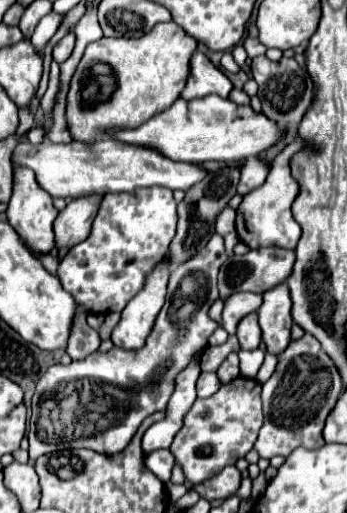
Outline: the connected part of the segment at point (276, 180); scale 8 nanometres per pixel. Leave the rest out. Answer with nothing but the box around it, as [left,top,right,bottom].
[234,139,304,249]

